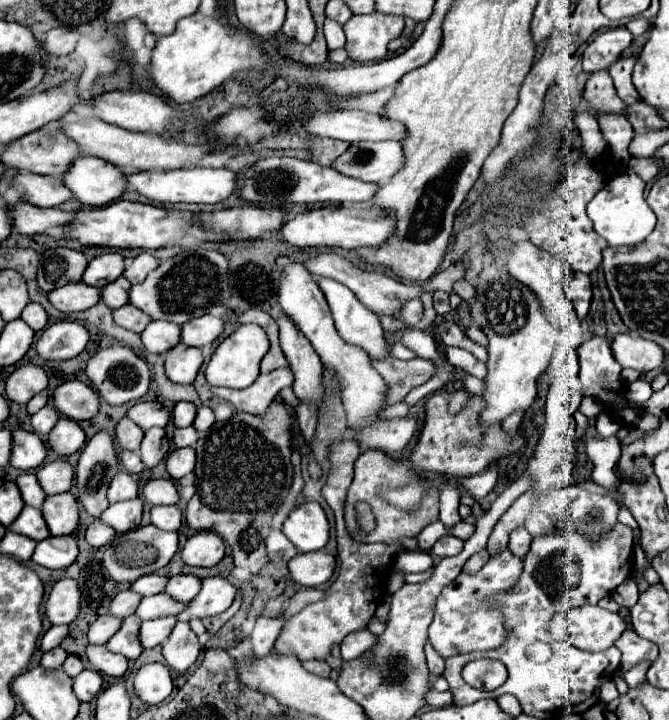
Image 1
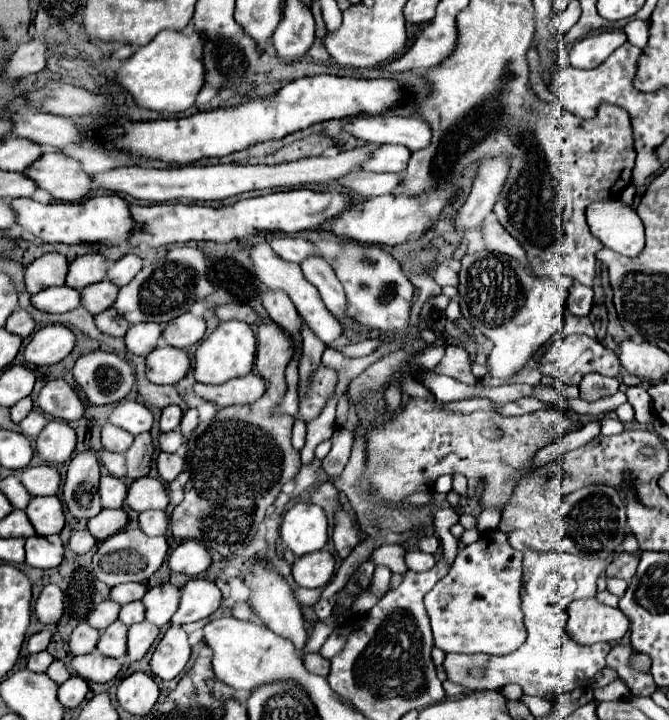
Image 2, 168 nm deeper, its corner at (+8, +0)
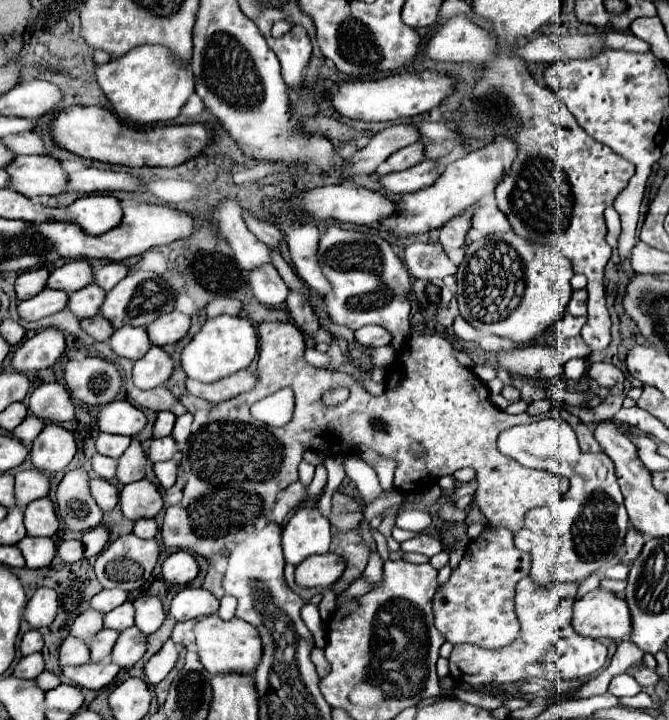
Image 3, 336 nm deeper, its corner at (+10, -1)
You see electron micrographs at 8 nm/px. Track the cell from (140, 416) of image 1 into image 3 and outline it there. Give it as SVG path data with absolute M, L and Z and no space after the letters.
M108 402L100 408L98 414L98 428L100 432L108 434L124 434L134 436L146 426L146 416L140 408L132 406L130 402Z

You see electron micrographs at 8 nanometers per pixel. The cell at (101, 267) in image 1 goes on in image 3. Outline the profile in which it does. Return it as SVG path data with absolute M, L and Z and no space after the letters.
M70 260L60 268L54 268L50 272L50 278L46 282L46 288L52 290L64 290L64 292L74 292L92 282L92 266L88 260Z

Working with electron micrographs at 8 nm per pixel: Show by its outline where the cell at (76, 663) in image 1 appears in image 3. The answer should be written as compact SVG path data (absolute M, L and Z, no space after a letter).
M44 670L44 672L40 674L40 678L36 678L36 684L46 692L46 690L52 690L54 686L58 686L58 684L60 684L60 678L58 678L56 674Z

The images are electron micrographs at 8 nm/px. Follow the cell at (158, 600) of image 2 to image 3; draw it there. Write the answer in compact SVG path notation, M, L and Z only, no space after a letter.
M142 596L142 598L134 600L134 610L136 610L134 626L146 636L154 634L162 626L164 616L166 616L162 602L156 596Z

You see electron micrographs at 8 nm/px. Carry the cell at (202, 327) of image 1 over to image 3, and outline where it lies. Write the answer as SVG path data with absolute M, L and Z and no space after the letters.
M172 310L156 318L146 330L152 344L164 346L164 344L176 344L180 338L184 338L188 328L190 328L190 316Z

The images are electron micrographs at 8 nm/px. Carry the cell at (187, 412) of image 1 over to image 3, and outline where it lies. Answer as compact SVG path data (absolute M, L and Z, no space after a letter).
M160 412L158 418L156 418L152 436L154 436L154 438L164 438L164 436L168 436L168 434L172 432L172 428L174 428L174 420L176 420L176 416L174 416L172 412Z

